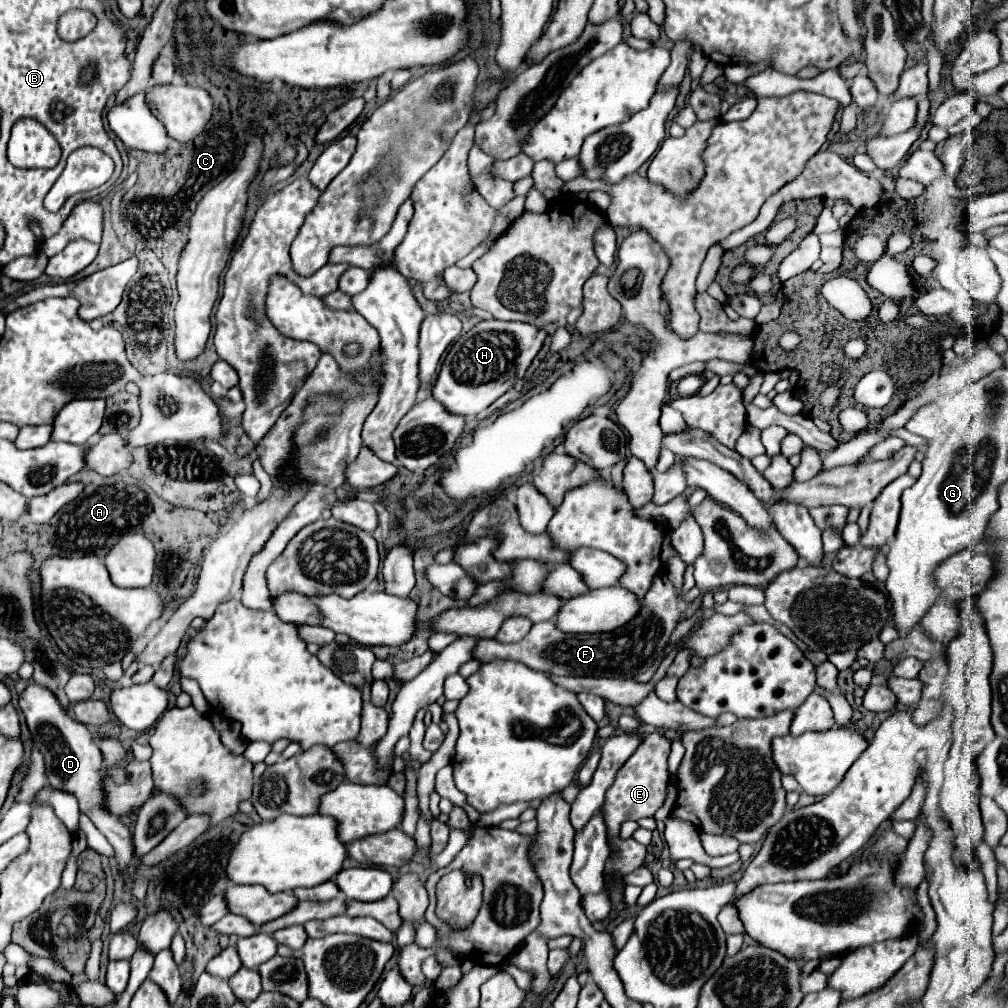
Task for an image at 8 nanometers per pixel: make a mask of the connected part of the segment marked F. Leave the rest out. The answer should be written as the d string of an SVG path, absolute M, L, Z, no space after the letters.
M657 576L653 588L641 600L639 614L629 624L603 634L563 634L555 628L555 620L533 624L529 634L515 644L501 644L495 640L481 640L475 658L491 662L495 658L517 660L533 670L553 672L557 676L605 676L605 678L633 678L651 668L655 658L667 646L675 626L681 620L681 606L673 584L665 576Z

